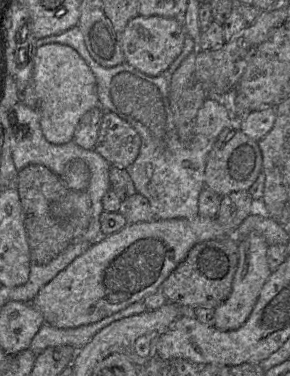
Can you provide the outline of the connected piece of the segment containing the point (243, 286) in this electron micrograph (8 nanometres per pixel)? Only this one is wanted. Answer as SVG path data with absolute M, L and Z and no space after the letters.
M258 233L238 239L238 264L232 281L229 296L214 309L213 326L221 331L235 330L241 327L251 314L260 295L262 287L272 274L268 265L267 252L269 245L264 237Z

